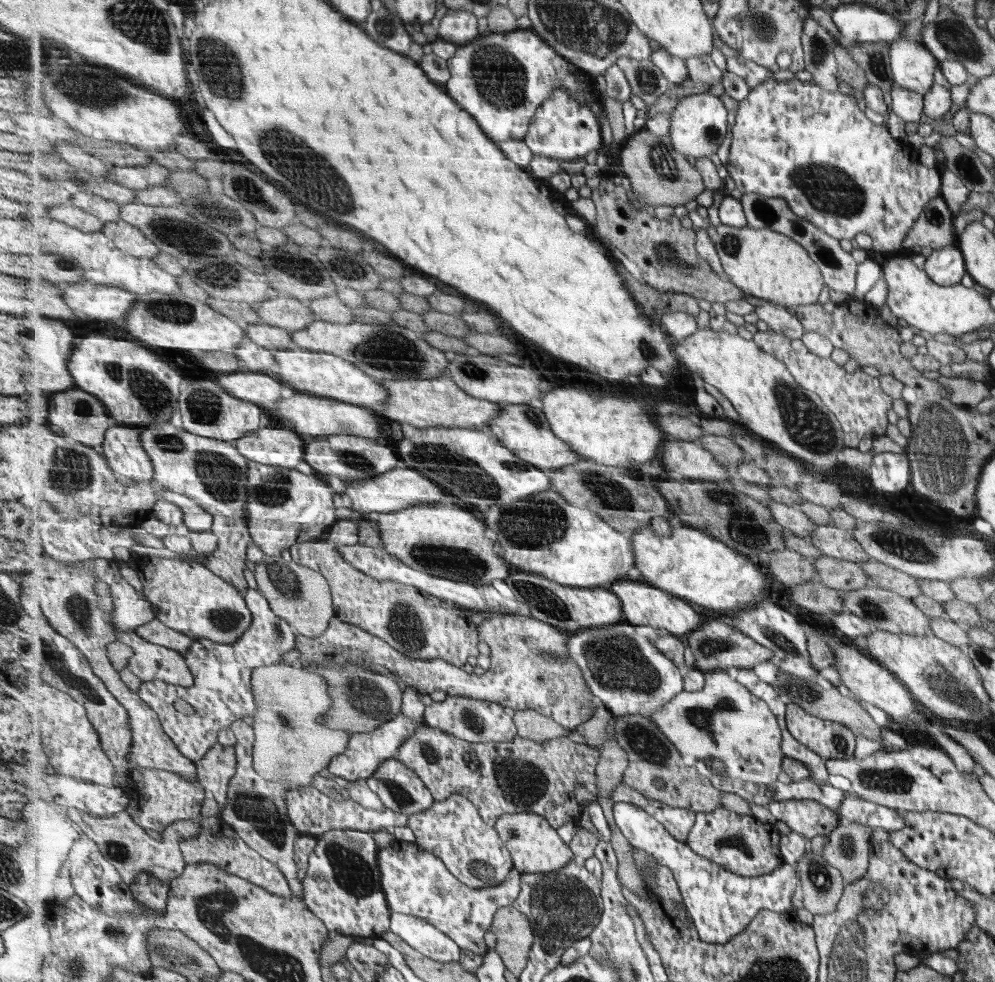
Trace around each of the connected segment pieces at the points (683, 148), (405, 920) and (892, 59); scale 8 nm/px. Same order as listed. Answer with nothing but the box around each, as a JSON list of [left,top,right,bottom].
[[670,92,729,160],[390,912,463,963],[888,39,935,96]]

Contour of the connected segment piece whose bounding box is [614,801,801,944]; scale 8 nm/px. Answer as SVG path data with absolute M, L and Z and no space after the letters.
M617 801L614 804L614 816L617 827L633 847L646 850L661 866L674 871L684 903L705 942L727 944L734 936L741 934L760 911L789 913L795 908L793 896L795 892L800 892L801 880L793 865L784 862L773 873L744 877L698 855L687 843L676 839L657 817L649 814L643 807Z

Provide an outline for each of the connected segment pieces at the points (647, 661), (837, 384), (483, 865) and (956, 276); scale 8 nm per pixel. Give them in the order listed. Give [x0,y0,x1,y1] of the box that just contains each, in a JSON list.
[[567,622,684,717],[753,328,892,448],[408,794,515,888],[923,246,966,286]]

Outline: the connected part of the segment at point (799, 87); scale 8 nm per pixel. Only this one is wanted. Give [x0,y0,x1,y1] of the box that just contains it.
[725,77,940,252]

